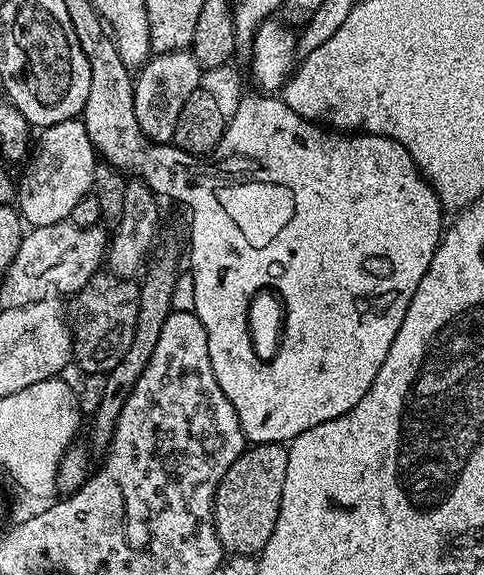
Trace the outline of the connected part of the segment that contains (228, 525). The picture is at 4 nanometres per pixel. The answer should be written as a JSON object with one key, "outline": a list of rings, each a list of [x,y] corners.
{"outline":[[[280,442],[252,444],[230,465],[215,489],[212,517],[218,539],[230,554],[256,556],[269,541],[280,513],[288,448]]]}

